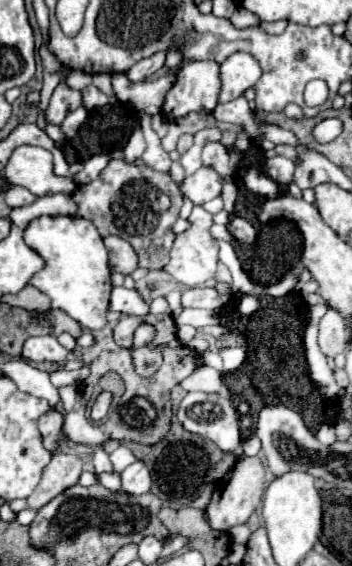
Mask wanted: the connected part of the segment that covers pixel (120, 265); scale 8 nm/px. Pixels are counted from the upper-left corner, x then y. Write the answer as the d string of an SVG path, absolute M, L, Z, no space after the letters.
M108 236L104 240L108 254L110 254L110 270L112 272L122 272L122 274L132 274L138 268L138 256L130 242L126 242L120 236Z

